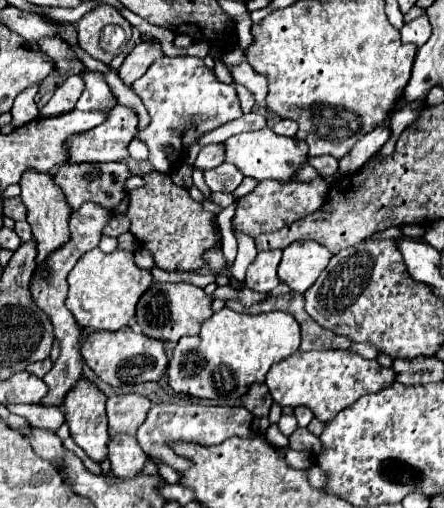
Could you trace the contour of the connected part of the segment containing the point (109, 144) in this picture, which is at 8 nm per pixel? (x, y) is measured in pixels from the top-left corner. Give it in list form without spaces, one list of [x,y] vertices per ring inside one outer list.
[[[117,105],[109,111],[107,121],[103,125],[91,129],[91,133],[79,133],[79,137],[71,137],[71,145],[67,145],[67,151],[71,151],[71,157],[67,163],[107,163],[107,161],[121,161],[127,159],[127,145],[135,137],[137,131],[137,115],[133,109],[127,109],[123,105]]]

